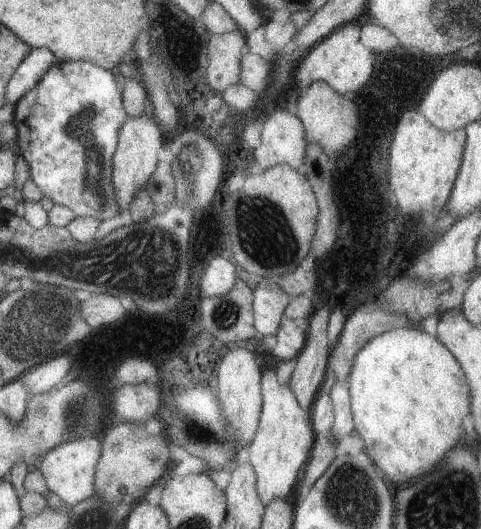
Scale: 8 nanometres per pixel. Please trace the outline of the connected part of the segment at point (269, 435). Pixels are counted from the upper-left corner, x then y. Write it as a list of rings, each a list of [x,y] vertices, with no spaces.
[[[264,367],[261,374],[263,403],[254,440],[249,444],[249,463],[257,474],[257,493],[265,508],[272,499],[284,499],[296,490],[302,480],[316,432],[311,416],[305,411],[289,385],[280,386],[276,372]]]

